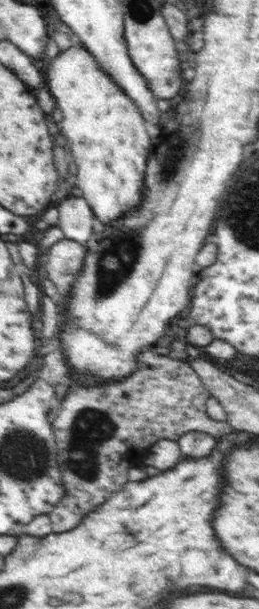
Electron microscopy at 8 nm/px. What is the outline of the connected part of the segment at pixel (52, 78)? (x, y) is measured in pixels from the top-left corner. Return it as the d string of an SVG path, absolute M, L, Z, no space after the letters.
M83 45L61 50L49 65L46 82L48 91L57 102L56 107L59 107L63 114L63 119L57 123L58 127L67 137L67 145L71 147L71 153L75 157L75 181L71 185L83 191L82 197L90 205L95 217L103 225L111 225L113 220L124 216L141 199L143 173L147 161L145 155L151 143L145 130L145 119L141 116L137 104L111 80L111 76L101 68L101 64L97 64L93 54Z

